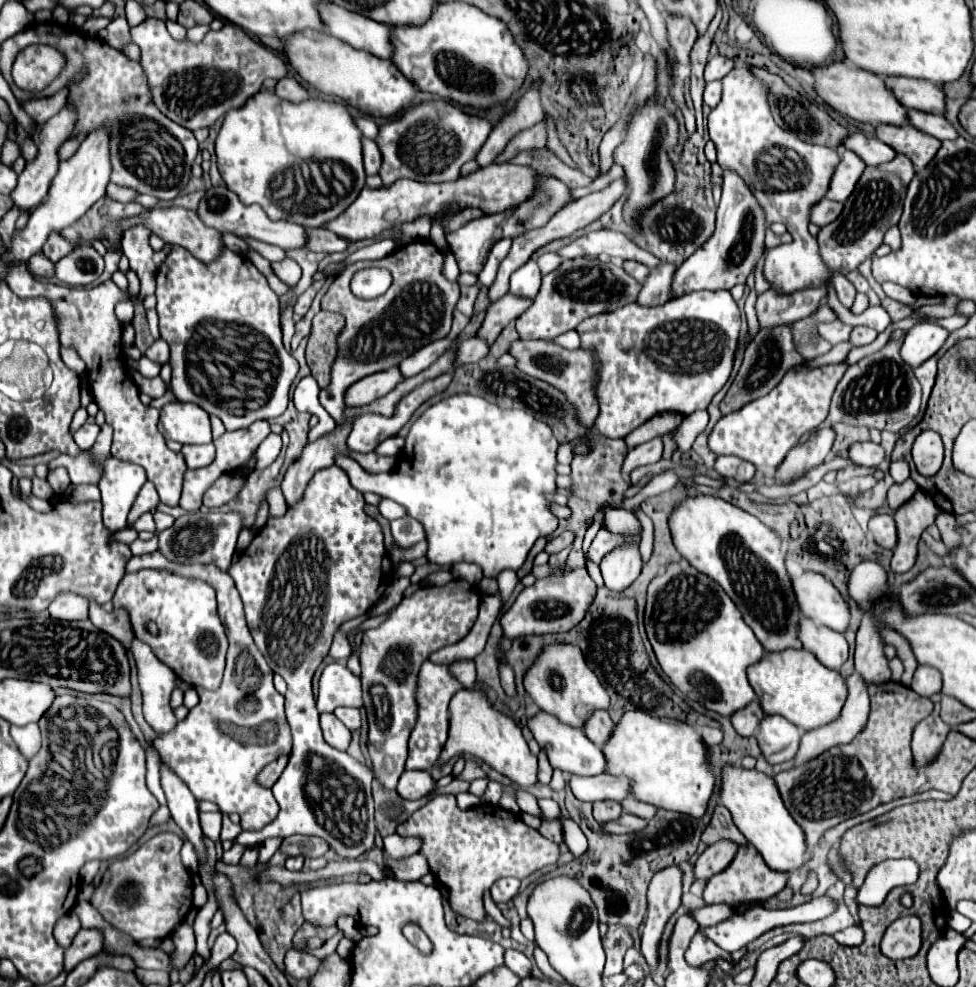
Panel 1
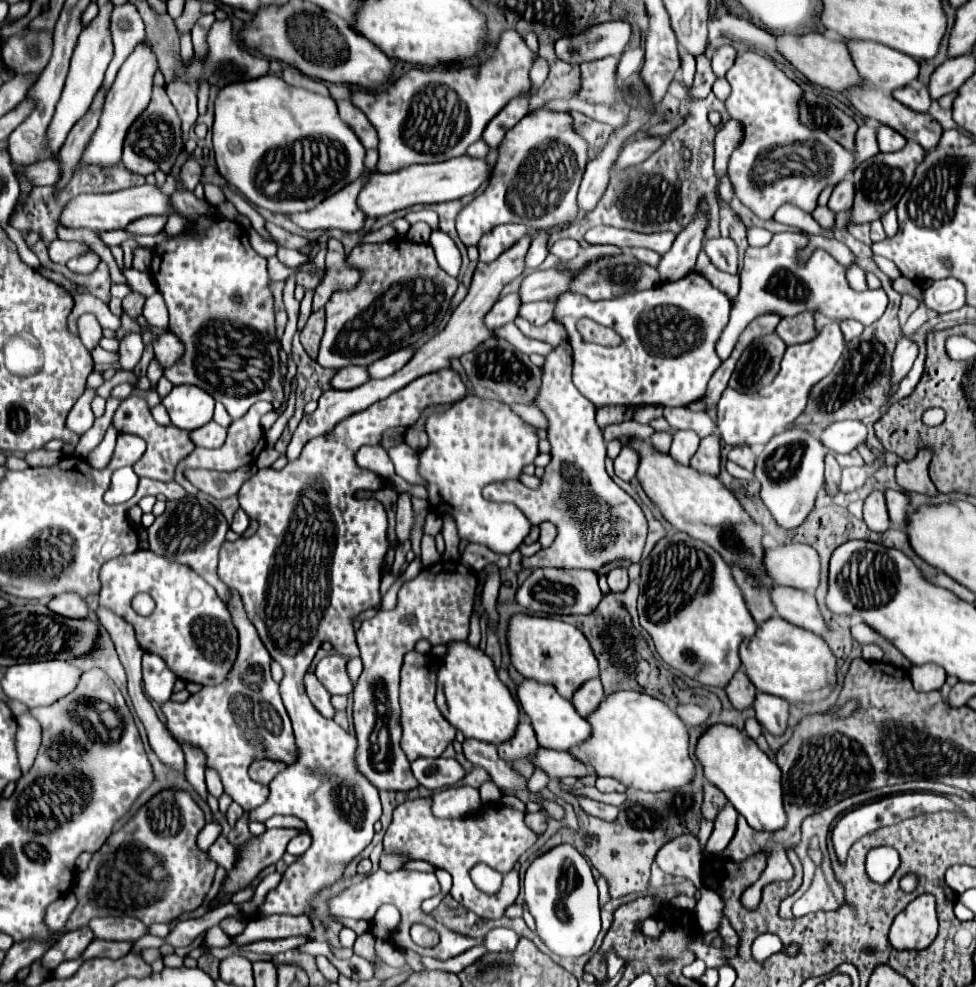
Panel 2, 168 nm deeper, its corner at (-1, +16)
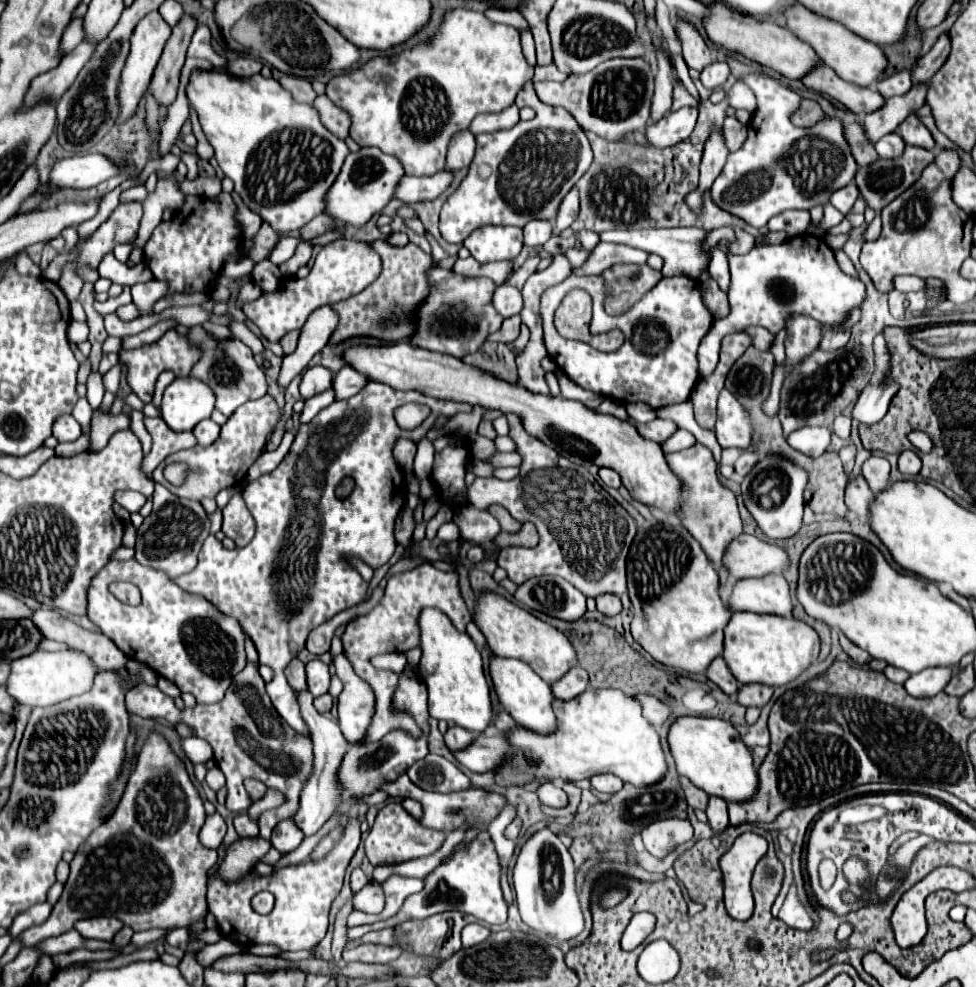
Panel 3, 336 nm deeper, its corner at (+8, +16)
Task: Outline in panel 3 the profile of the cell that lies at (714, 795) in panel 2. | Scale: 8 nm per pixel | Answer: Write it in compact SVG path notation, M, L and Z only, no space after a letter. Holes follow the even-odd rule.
M685 776L679 778L679 780L681 780L681 788L683 788L685 796L687 796L687 804L689 804L693 810L695 810L695 808L705 810L705 808L707 808L707 800L709 800L709 794L703 792L701 788L693 786Z

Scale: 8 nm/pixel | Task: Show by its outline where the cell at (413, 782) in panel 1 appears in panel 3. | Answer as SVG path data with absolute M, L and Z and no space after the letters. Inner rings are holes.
M427 754L423 760L415 762L407 770L407 776L415 786L443 794L471 788L471 780L453 762L437 754Z

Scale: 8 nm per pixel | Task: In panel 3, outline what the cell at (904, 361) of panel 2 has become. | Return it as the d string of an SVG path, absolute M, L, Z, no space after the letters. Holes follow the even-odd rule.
M883 384L877 386L865 386L861 396L857 398L851 418L861 424L877 424L889 408L889 400L895 396L897 384Z

